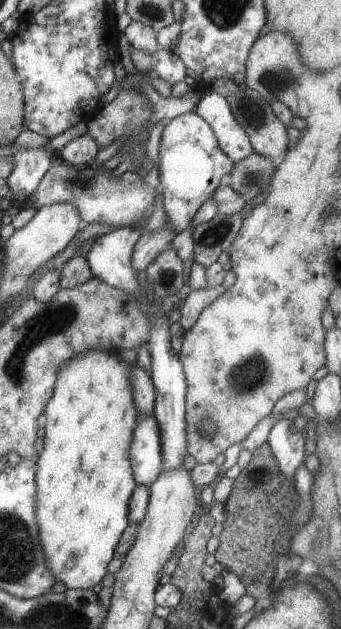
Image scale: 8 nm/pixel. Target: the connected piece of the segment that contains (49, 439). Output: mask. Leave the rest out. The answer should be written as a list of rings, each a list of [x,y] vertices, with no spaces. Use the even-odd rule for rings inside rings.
[[[92,349],[92,351],[84,351],[82,355],[72,355],[72,359],[68,359],[66,363],[62,363],[62,367],[56,371],[56,381],[52,387],[52,395],[48,403],[44,406],[45,424],[44,437],[42,441],[42,450],[38,454],[35,461],[34,481],[36,485],[36,505],[34,512],[36,515],[36,527],[38,527],[38,539],[42,551],[44,551],[44,561],[48,571],[52,571],[54,581],[60,581],[68,589],[88,589],[99,583],[104,573],[106,573],[106,565],[114,556],[114,547],[122,530],[128,524],[128,501],[132,495],[132,490],[136,483],[132,479],[132,468],[129,460],[130,441],[132,441],[132,431],[136,427],[136,408],[132,397],[132,383],[130,383],[130,364],[126,365],[124,361],[118,358],[118,355],[110,351],[100,351],[100,349]]]

